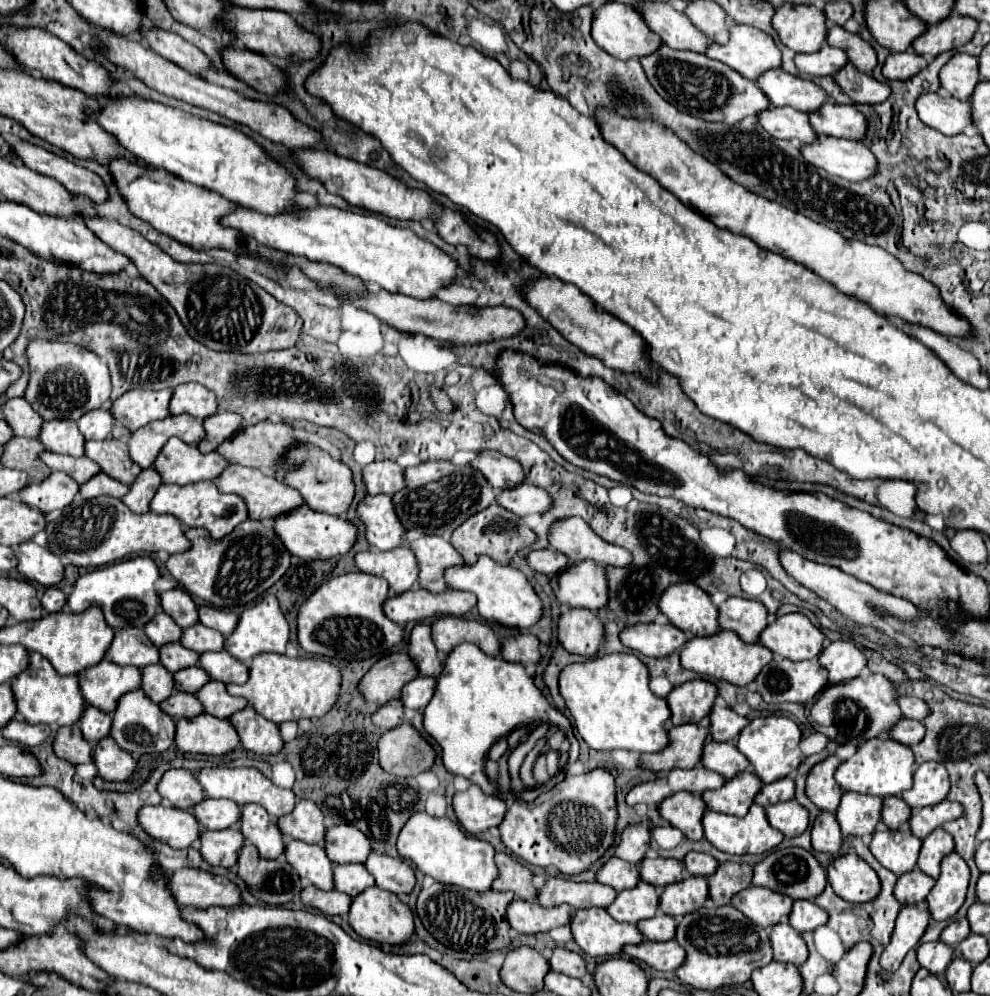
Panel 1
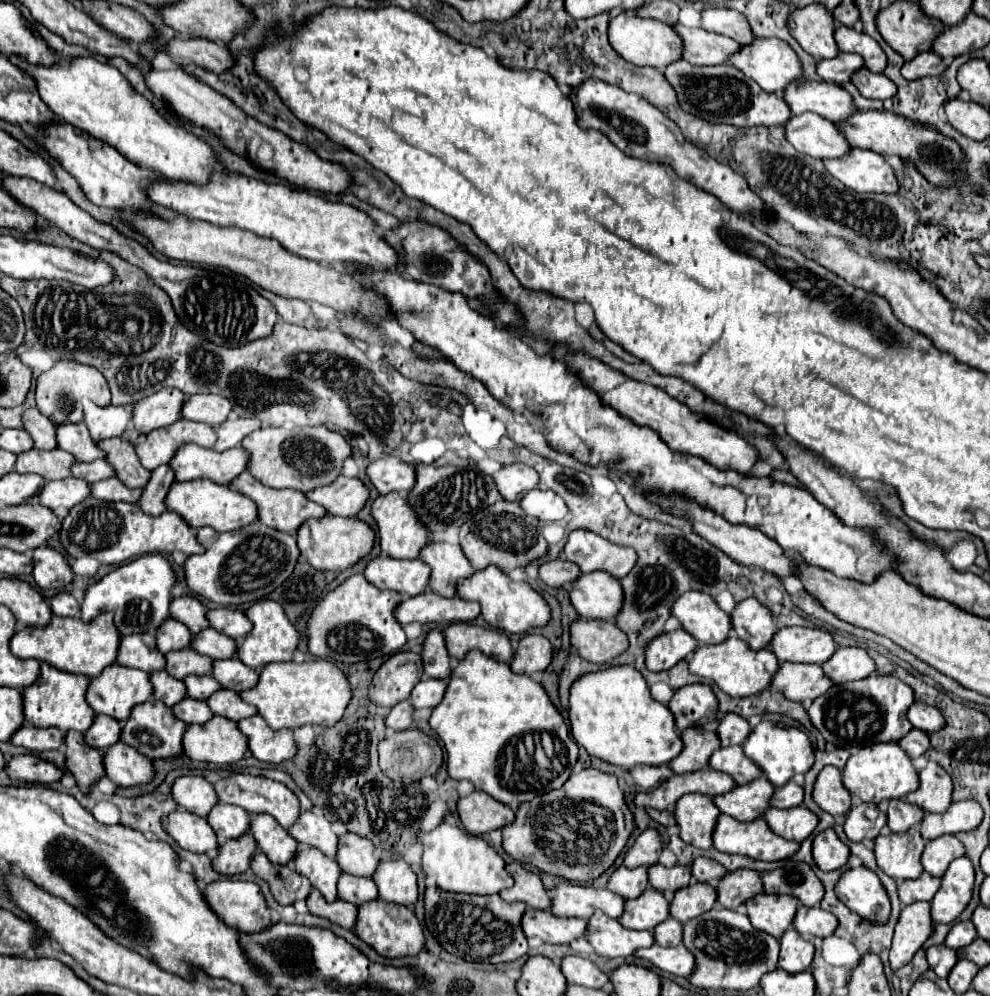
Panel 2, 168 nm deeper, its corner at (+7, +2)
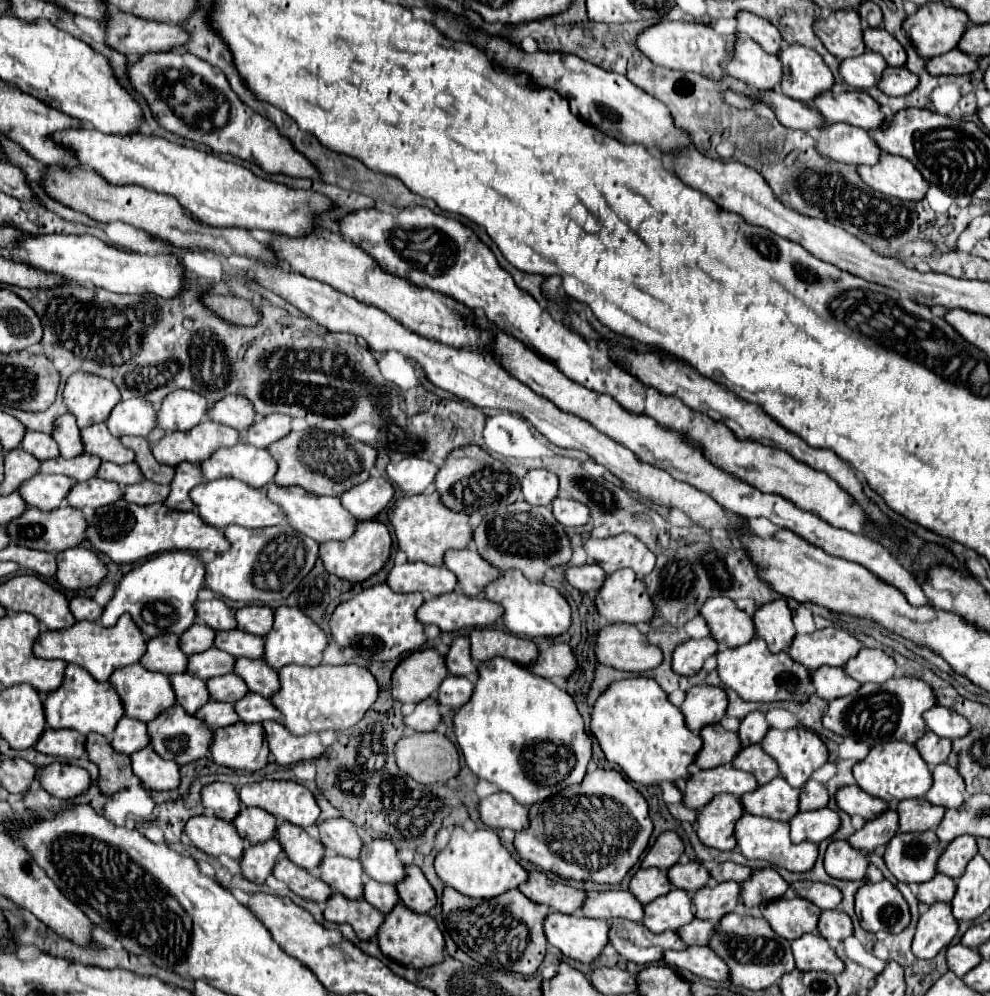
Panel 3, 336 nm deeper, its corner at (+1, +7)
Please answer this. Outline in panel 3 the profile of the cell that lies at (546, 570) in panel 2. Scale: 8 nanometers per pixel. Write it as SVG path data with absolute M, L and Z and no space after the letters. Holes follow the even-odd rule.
M581 565L581 567L567 567L567 581L583 591L583 593L595 593L605 583L607 573L599 565Z

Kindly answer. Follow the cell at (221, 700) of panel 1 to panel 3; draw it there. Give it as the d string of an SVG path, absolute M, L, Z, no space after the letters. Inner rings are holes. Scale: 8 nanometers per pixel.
M247 693L241 701L235 703L237 715L241 717L243 723L263 723L263 721L283 721L283 715L279 715L279 711L275 709L275 705L255 693Z

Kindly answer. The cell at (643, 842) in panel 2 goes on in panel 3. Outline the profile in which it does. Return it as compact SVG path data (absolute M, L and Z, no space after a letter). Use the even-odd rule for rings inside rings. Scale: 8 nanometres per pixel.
M667 831L657 839L653 849L645 855L645 859L641 861L641 867L643 869L657 867L657 869L669 871L673 863L679 863L679 857L683 853L685 853L685 845L681 837L675 831Z

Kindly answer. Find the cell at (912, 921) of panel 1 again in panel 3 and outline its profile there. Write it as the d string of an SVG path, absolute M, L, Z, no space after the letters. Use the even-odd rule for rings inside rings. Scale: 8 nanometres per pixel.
M949 903L931 905L917 923L917 933L913 939L913 953L919 959L935 957L943 947L947 947L959 931L959 923L951 913Z

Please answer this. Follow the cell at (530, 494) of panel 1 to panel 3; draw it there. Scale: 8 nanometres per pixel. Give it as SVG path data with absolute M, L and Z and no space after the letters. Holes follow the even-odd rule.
M557 497L553 501L553 515L565 527L583 527L589 521L587 505L563 497Z

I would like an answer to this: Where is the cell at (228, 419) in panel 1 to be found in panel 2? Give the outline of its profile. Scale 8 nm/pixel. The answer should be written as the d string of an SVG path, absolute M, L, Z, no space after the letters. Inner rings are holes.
M227 418L225 424L217 426L217 444L213 446L215 452L223 452L229 448L235 448L247 434L261 428L261 422L257 418Z

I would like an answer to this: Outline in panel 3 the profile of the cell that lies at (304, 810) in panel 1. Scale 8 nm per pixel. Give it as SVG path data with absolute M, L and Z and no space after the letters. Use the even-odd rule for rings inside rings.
M343 817L319 823L319 839L329 853L359 859L363 849L363 839L357 835L355 825Z

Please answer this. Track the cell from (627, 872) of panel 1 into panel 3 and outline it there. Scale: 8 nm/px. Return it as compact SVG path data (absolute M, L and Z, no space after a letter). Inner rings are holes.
M639 869L629 885L629 891L643 903L651 903L657 897L667 895L667 891L671 891L673 885L667 877L667 873L663 873L661 869Z

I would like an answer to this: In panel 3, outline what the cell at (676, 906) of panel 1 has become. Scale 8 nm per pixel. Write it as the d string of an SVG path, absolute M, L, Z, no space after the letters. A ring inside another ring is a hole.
M725 881L717 885L707 885L693 895L695 917L719 921L723 915L735 911L741 895L741 885L735 881Z

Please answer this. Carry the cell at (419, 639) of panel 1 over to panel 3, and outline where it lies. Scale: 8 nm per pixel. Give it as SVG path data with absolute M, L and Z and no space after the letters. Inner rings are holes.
M459 635L449 649L447 655L447 669L451 675L469 675L477 671L477 665L473 665L471 659L471 643L465 635Z

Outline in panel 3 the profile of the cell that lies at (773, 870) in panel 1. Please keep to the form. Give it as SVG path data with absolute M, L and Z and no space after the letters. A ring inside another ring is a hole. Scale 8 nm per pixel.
M797 881L791 885L793 891L815 903L819 909L835 909L841 901L843 901L843 895L837 887L833 885L827 885L827 883L813 883L813 881Z

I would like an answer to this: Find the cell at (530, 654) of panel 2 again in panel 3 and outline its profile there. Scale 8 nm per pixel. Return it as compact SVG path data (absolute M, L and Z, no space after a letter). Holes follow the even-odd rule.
M555 643L541 649L539 659L533 667L535 675L545 679L569 679L577 671L577 659L567 643Z

